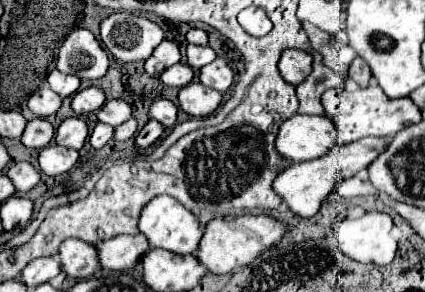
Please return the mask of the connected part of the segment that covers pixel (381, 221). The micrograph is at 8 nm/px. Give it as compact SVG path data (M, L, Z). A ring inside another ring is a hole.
M366 211L360 215L348 215L334 223L334 235L338 241L338 249L358 261L358 263L374 263L374 265L388 265L394 261L396 255L396 239L392 237L392 217L380 211Z

